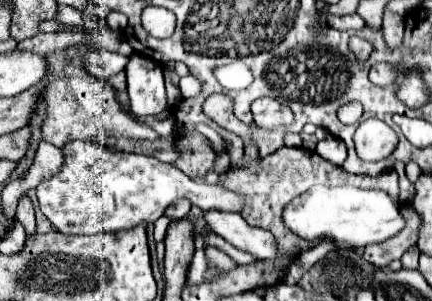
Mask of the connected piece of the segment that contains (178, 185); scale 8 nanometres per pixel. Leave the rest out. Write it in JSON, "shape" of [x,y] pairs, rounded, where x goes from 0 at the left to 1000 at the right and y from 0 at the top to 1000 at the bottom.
{"shape":[[[162,468],[144,495],[153,535],[120,595],[97,601],[83,621],[88,668],[97,708],[120,734],[120,748],[139,774],[157,781],[227,781],[227,774],[269,774],[269,767],[292,767],[310,761],[324,741],[356,741],[366,721],[375,721],[380,694],[412,661],[435,661],[444,681],[463,688],[468,701],[505,694],[505,701],[528,701],[528,708],[556,708],[565,688],[565,654],[546,635],[519,628],[514,615],[477,615],[477,608],[454,608],[421,568],[412,568],[394,542],[375,542],[356,522],[338,515],[296,515],[296,508],[269,508],[259,488],[241,488],[227,475],[204,475],[204,468]]]}

